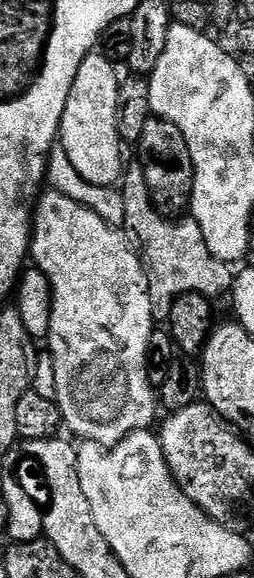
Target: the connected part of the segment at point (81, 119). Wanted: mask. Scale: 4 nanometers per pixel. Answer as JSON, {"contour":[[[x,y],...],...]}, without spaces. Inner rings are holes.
{"contour":[[[103,52],[89,53],[82,67],[78,67],[78,75],[74,75],[74,87],[70,87],[70,99],[66,99],[58,138],[59,148],[70,155],[74,171],[78,171],[86,183],[109,187],[121,180],[126,168],[118,131],[118,95],[122,77],[116,74],[115,68],[112,58],[104,56]]]}

